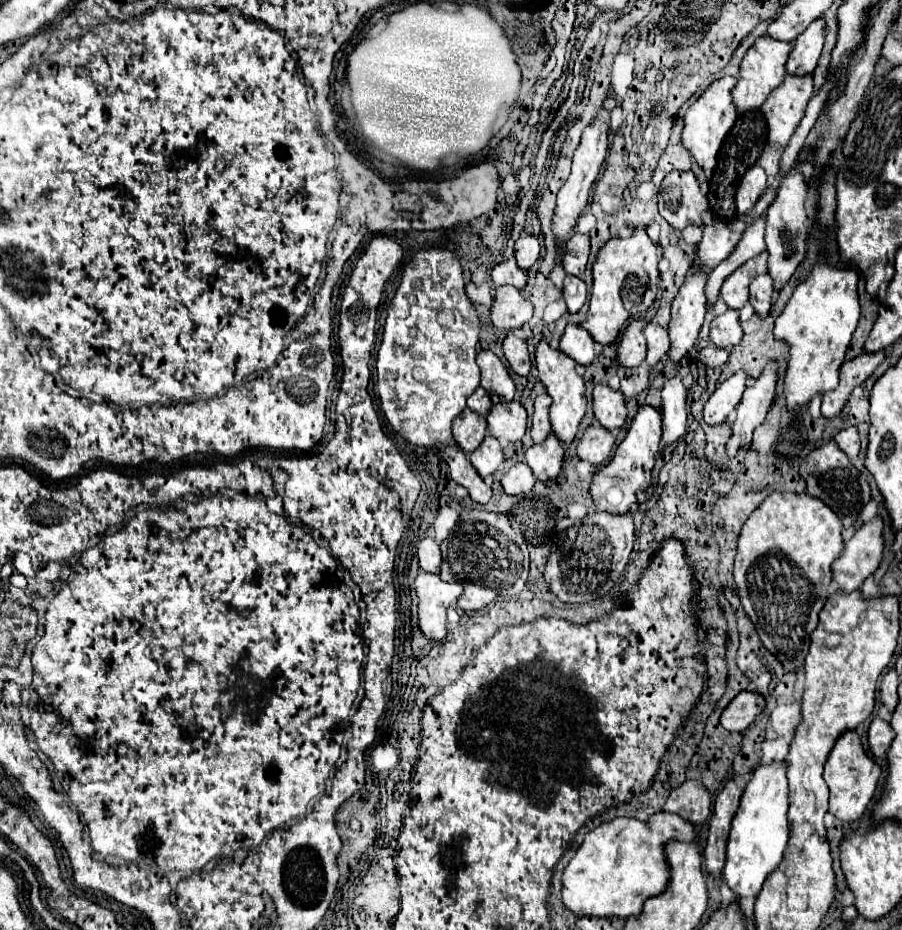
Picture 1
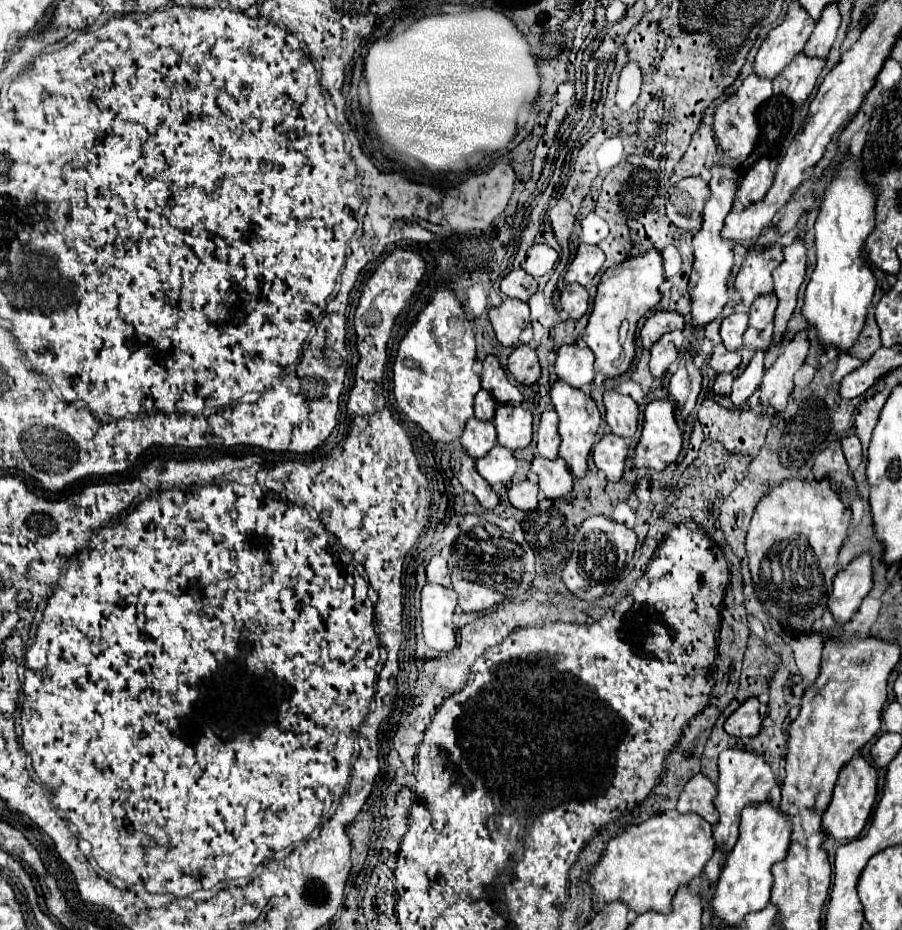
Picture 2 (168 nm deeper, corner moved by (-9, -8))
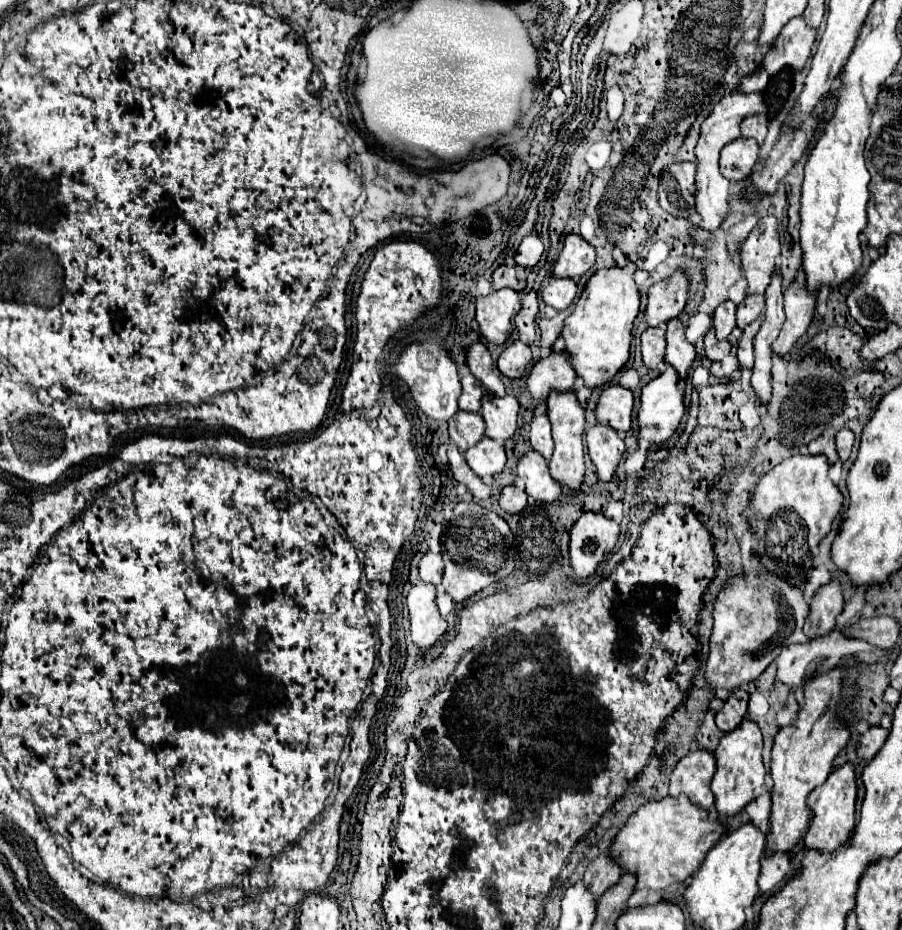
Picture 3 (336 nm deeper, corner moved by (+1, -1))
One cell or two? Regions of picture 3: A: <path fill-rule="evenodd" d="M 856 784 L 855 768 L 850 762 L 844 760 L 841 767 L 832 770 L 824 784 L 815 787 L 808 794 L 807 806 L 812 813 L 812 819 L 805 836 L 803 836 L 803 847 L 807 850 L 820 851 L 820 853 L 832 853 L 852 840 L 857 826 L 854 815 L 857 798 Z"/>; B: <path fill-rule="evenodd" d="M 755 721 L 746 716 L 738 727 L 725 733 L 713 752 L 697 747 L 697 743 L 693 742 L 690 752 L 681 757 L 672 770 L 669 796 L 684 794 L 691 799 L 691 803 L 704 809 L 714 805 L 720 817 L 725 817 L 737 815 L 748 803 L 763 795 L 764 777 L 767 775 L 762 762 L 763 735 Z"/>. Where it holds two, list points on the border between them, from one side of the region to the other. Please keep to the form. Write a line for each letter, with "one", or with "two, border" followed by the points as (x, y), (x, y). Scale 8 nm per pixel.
A: one
B: two, border (713, 752), (715, 772), (710, 782), (710, 789), (715, 805)

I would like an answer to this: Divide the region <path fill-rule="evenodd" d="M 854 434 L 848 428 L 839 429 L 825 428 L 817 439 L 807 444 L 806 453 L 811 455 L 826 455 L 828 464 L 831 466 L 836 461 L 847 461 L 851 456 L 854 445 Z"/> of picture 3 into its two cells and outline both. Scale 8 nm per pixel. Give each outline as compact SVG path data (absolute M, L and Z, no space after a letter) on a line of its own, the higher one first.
M825 428L817 439L813 439L807 444L806 453L811 455L826 455L828 464L831 466L839 460L835 443L836 430Z
M848 428L839 429L835 435L835 443L839 461L847 461L851 456L852 446L854 445L854 434Z

